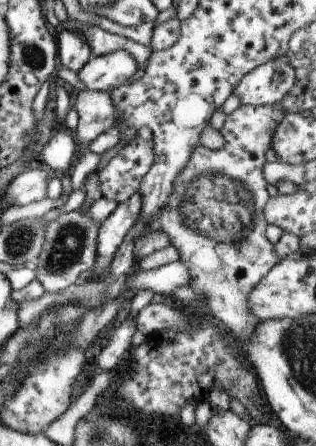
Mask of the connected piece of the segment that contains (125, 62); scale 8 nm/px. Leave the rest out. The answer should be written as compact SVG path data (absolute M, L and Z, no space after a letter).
M116 50L106 56L97 56L86 63L81 72L84 90L109 92L128 81L137 71L137 62L125 50Z

